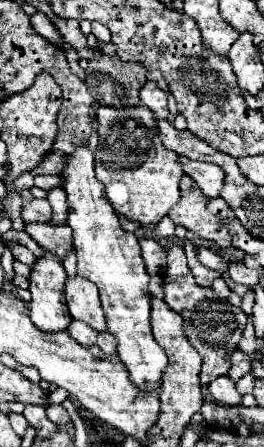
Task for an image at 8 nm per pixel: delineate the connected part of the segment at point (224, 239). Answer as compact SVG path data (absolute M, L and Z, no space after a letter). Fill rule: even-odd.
M183 175L179 183L179 191L181 191L181 199L169 211L173 223L193 231L203 239L217 241L219 247L231 247L231 233L227 223L219 215L207 211L209 199L201 193L201 189L193 183L193 179Z

